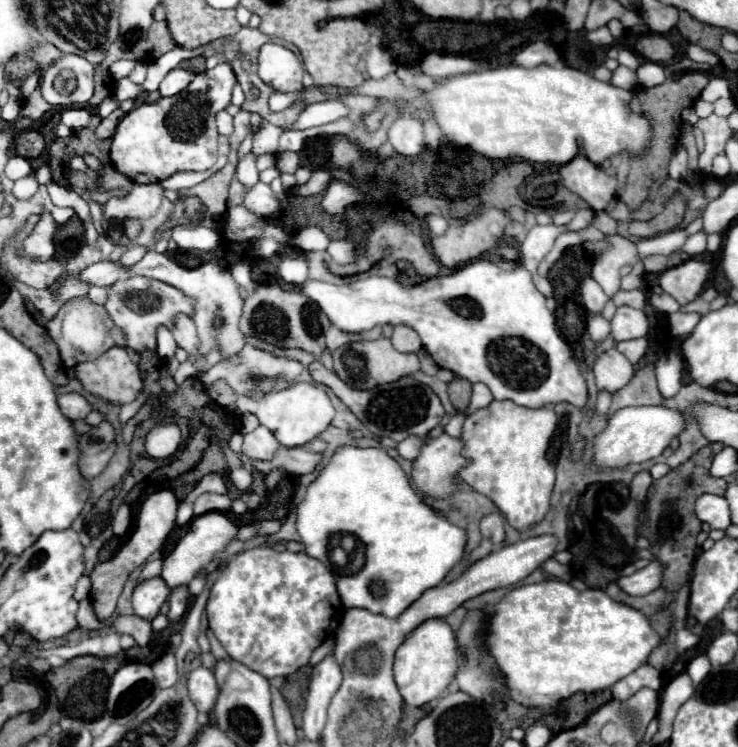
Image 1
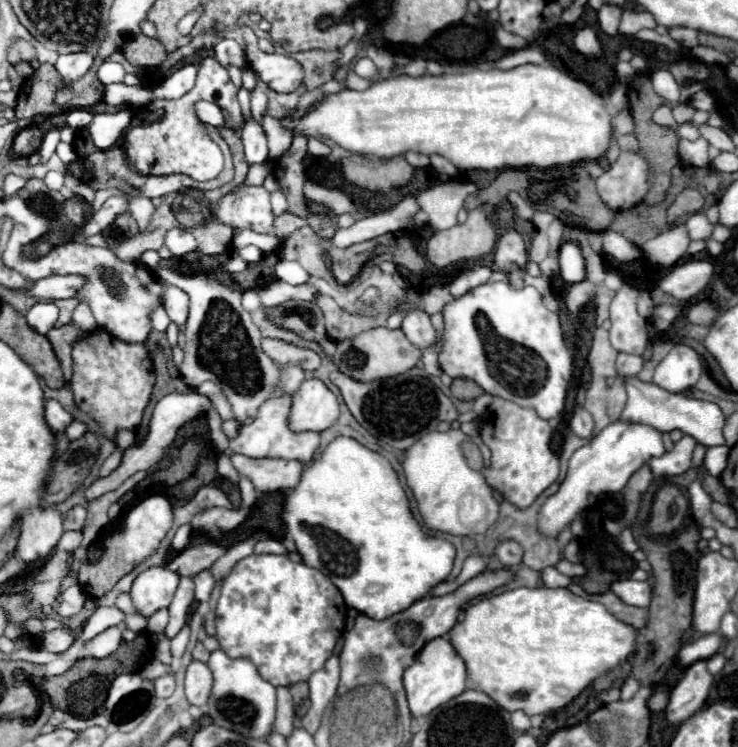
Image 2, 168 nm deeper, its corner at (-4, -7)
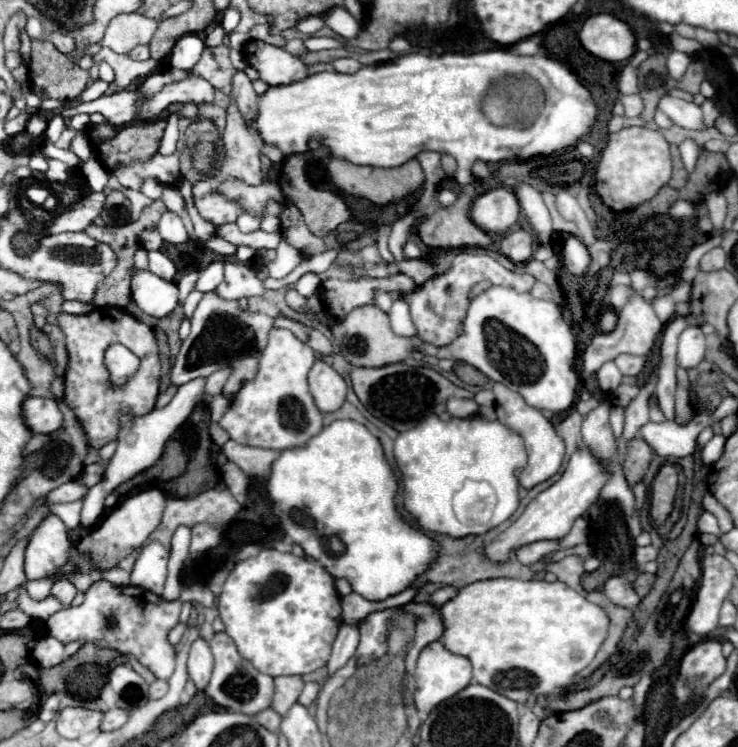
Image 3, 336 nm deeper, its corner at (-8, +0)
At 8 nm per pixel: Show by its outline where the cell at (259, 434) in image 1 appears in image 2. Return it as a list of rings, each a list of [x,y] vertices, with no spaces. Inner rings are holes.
[[[287,365],[281,371],[281,383],[279,383],[279,387],[283,389],[283,397],[269,399],[267,403],[263,403],[263,407],[259,409],[257,419],[251,425],[241,427],[239,429],[239,437],[237,439],[231,439],[229,441],[229,447],[235,453],[247,455],[247,457],[283,457],[283,459],[297,459],[301,463],[309,463],[315,457],[317,449],[319,449],[319,441],[321,441],[319,439],[319,433],[295,435],[287,427],[287,413],[291,409],[291,395],[299,389],[299,385],[301,385],[303,379],[305,379],[305,371],[303,369],[293,367],[293,365]]]

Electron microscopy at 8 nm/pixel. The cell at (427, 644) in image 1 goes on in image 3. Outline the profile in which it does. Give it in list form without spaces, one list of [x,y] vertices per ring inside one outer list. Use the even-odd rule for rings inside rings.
[[[431,642],[427,648],[423,648],[419,660],[417,660],[417,668],[415,668],[415,706],[419,712],[429,714],[435,706],[439,706],[443,700],[455,696],[457,692],[461,692],[467,684],[471,682],[471,662],[465,656],[457,656],[451,654],[447,648],[443,648],[443,644]]]

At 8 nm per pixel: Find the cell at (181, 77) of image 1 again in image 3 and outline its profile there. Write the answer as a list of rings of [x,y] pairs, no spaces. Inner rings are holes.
[[[183,36],[177,40],[177,44],[173,46],[171,52],[171,66],[179,68],[179,70],[191,70],[199,58],[201,52],[205,48],[205,42],[199,36]]]

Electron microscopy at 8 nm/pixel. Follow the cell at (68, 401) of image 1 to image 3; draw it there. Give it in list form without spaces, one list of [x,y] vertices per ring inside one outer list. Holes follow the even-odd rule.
[[[25,398],[23,422],[31,434],[51,434],[59,428],[63,416],[53,398]]]

